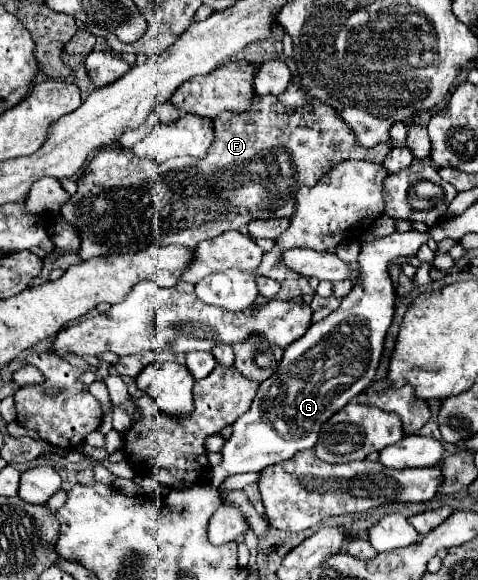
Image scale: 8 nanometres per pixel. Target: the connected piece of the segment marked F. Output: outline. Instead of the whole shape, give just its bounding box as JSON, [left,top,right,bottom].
[62,96,392,260]

